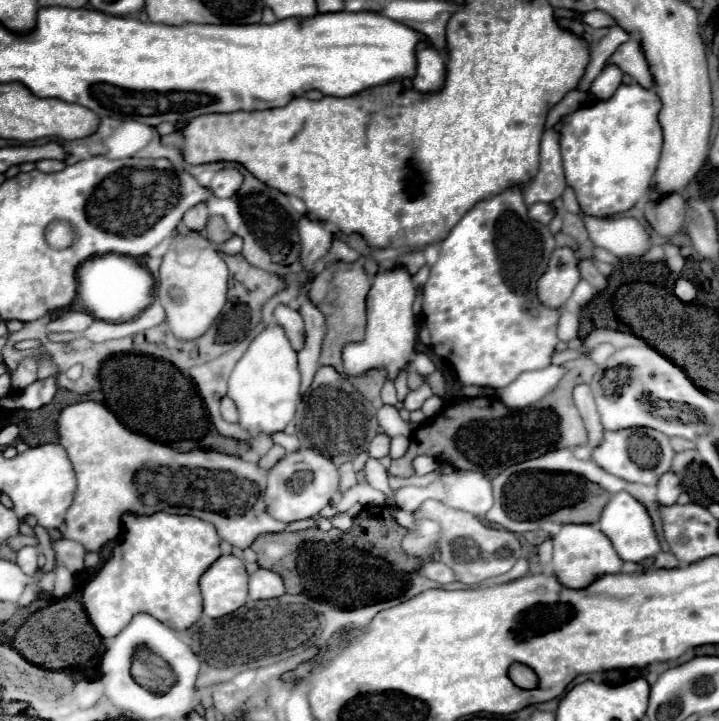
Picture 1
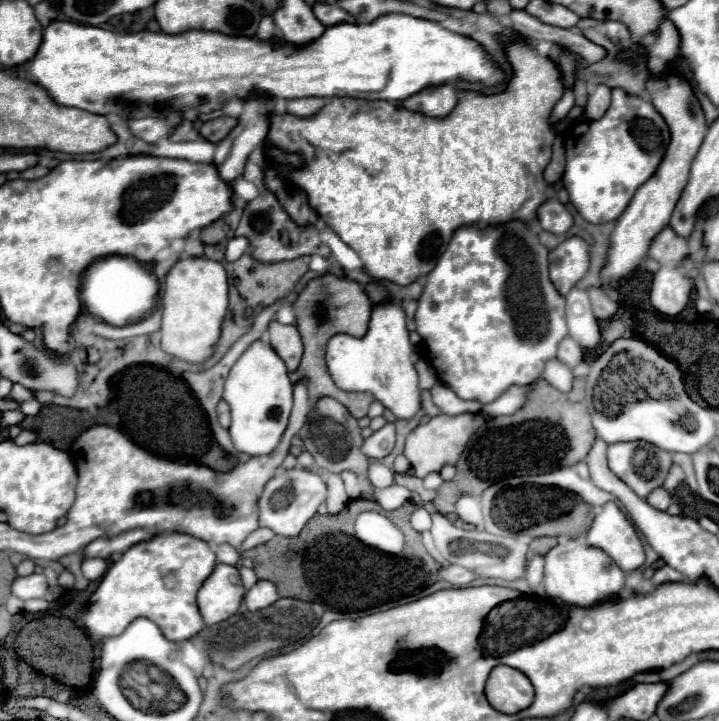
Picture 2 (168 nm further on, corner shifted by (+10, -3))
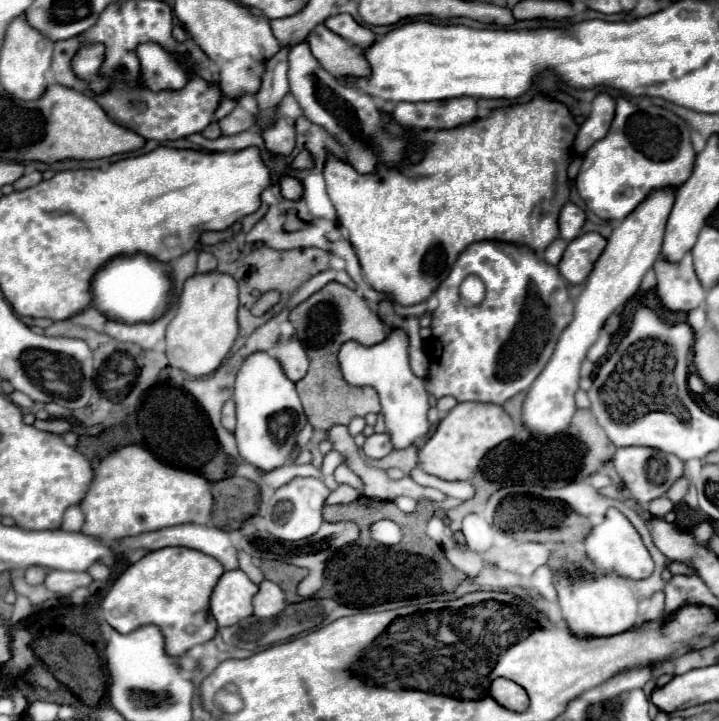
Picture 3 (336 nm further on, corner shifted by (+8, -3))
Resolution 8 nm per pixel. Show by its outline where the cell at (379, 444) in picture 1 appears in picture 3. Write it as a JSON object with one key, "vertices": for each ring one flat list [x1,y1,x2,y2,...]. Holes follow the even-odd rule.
{"vertices":[[372,434,366,438,362,450,368,458,384,458,386,454,392,452,392,442,388,434]]}

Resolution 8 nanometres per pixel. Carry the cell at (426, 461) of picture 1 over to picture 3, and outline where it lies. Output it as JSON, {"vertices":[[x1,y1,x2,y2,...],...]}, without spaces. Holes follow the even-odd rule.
{"vertices":[[462,402,458,404,452,412,448,412,448,416,440,422,436,434,424,444,424,448,418,450,418,464,424,472,438,476,442,480,472,480,478,466,482,464,484,456,496,448,498,444,502,444,504,440,514,438,516,434,516,424,512,422,512,418,504,412,502,406,496,404,482,404,482,402]]}

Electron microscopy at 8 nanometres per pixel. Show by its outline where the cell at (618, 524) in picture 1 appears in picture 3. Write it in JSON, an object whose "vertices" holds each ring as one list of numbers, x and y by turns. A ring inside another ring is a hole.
{"vertices":[[610,508,606,512,606,518,600,526,596,526,588,536,586,536,586,556,604,572,632,578,632,580,642,580,648,578,654,570,654,560,650,552,646,550,640,534,636,528,630,524,630,520,616,508]]}

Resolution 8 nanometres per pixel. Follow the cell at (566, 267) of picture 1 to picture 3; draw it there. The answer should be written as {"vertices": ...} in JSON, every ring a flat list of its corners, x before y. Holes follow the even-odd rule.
{"vertices":[[586,232,572,240,562,256,562,262,558,264,560,274,570,284,582,284,588,274,592,272,598,256,606,248,606,238,598,232]]}

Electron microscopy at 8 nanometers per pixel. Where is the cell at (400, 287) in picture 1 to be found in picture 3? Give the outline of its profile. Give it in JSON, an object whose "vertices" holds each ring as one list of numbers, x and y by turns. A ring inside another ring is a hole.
{"vertices":[[394,330,388,338,376,346,360,346,358,342,346,342,338,354,344,380,352,386,372,386,382,404,382,414,386,418,386,432,392,438,396,450,416,444,430,432,428,422,428,392,424,390,424,380,414,376,408,364,408,336,404,330]]}

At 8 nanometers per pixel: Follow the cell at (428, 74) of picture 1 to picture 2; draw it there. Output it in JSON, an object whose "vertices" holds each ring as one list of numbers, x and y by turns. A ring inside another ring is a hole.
{"vertices":[[452,82,424,88,402,102,404,108,414,112,424,112,430,116,446,116,456,102,456,86]]}

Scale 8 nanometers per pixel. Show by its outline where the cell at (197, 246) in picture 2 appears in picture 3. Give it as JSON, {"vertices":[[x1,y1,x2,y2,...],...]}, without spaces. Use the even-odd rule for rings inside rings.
{"vertices":[[198,252,198,272,200,274,208,274,208,272,216,272,216,258,208,252]]}

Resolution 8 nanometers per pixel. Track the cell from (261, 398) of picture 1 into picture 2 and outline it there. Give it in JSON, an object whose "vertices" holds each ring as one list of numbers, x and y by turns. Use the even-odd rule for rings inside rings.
{"vertices":[[264,340,252,342,232,366,222,398,228,402,232,412,230,436,234,446,250,456,270,454,282,438,292,408,292,380,288,376,286,364,282,358,278,358,274,348]]}

